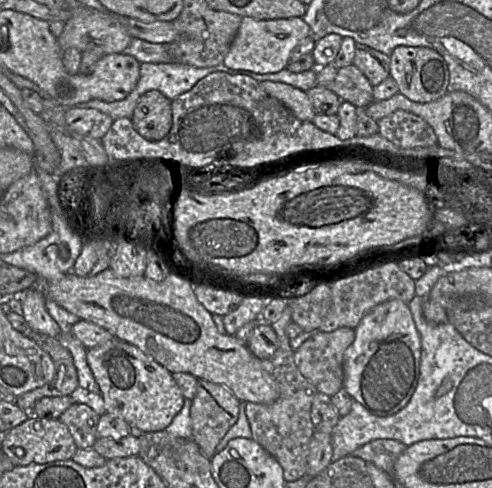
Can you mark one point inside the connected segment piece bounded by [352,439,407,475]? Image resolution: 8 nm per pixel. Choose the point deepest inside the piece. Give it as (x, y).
(383, 453)

